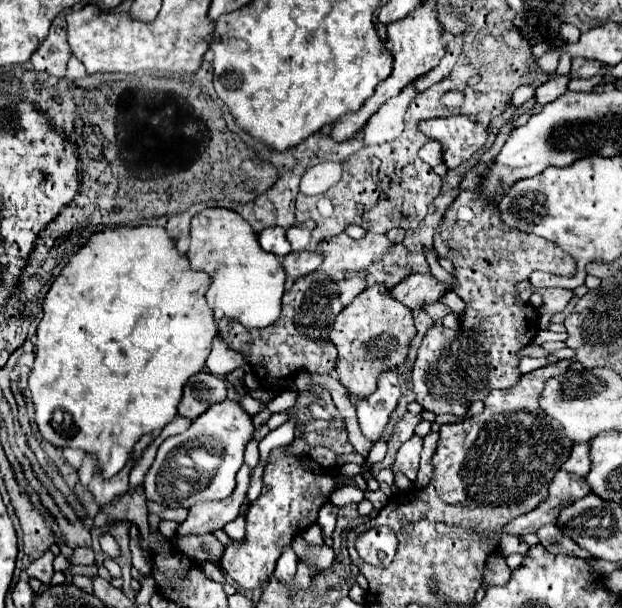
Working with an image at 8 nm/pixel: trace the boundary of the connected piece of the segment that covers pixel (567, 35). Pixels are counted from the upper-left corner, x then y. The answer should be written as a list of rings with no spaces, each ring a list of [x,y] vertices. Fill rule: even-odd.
[[[562,23],[562,24],[568,24],[568,25],[561,25],[560,31],[559,31],[559,37],[563,39],[564,41],[569,41],[569,43],[576,43],[580,36],[581,32],[580,30],[570,23]]]

